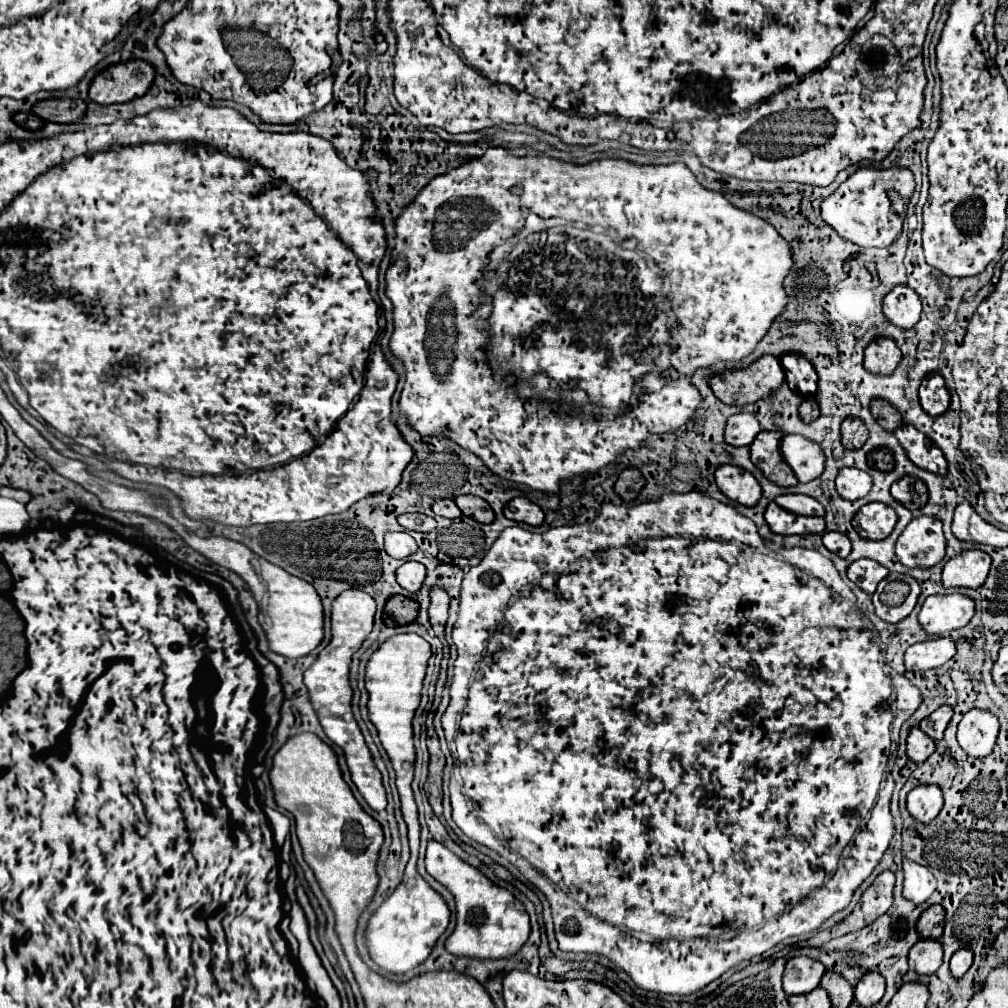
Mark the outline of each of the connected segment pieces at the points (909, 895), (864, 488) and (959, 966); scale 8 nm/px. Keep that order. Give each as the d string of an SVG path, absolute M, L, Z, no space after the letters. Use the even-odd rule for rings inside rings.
M904 859L904 897L912 903L926 903L936 889L934 875L914 861Z
M854 467L840 469L836 477L836 491L840 493L842 499L848 499L848 501L856 501L864 497L870 491L870 487L872 487L872 477Z
M964 947L964 949L960 949L960 951L956 951L952 955L952 959L950 959L950 973L956 975L956 979L960 979L970 969L970 965L972 965L972 951Z

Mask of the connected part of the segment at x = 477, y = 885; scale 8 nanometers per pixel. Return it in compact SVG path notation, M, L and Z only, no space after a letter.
M430 841L426 851L426 871L442 883L456 899L456 929L446 939L446 951L470 959L510 959L530 937L530 917L508 889L494 885L478 869L458 859L442 843Z

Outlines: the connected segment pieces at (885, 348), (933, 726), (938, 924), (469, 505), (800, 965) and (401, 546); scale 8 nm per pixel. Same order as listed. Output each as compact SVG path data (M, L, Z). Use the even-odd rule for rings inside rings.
M888 337L876 339L864 349L864 367L876 375L878 373L892 375L900 363L900 359L902 359L902 355L900 355L894 339L888 339Z
M942 705L942 707L936 709L930 717L922 719L920 729L922 729L926 735L930 735L930 739L940 741L942 735L944 735L944 729L946 729L948 723L950 723L950 719L952 719L952 707Z
M932 905L928 907L918 923L918 933L920 937L926 937L926 939L940 939L942 937L942 927L944 927L944 907L942 905Z
M460 495L454 501L460 507L462 515L474 517L480 523L492 523L494 521L494 511L492 511L492 507L484 499L480 499L476 495Z
M792 957L786 961L784 975L782 975L782 987L784 993L790 995L804 995L818 987L820 977L824 975L824 965L820 961L814 961L810 957Z
M402 531L402 533L386 533L384 537L384 547L386 547L386 553L394 559L408 559L416 549L416 541L410 537L410 533Z

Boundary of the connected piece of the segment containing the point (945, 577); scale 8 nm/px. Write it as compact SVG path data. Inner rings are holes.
M972 549L972 551L964 551L956 557L952 557L942 571L942 583L944 587L966 587L966 589L978 589L982 587L982 583L988 577L990 571L990 555L980 551L980 549Z

